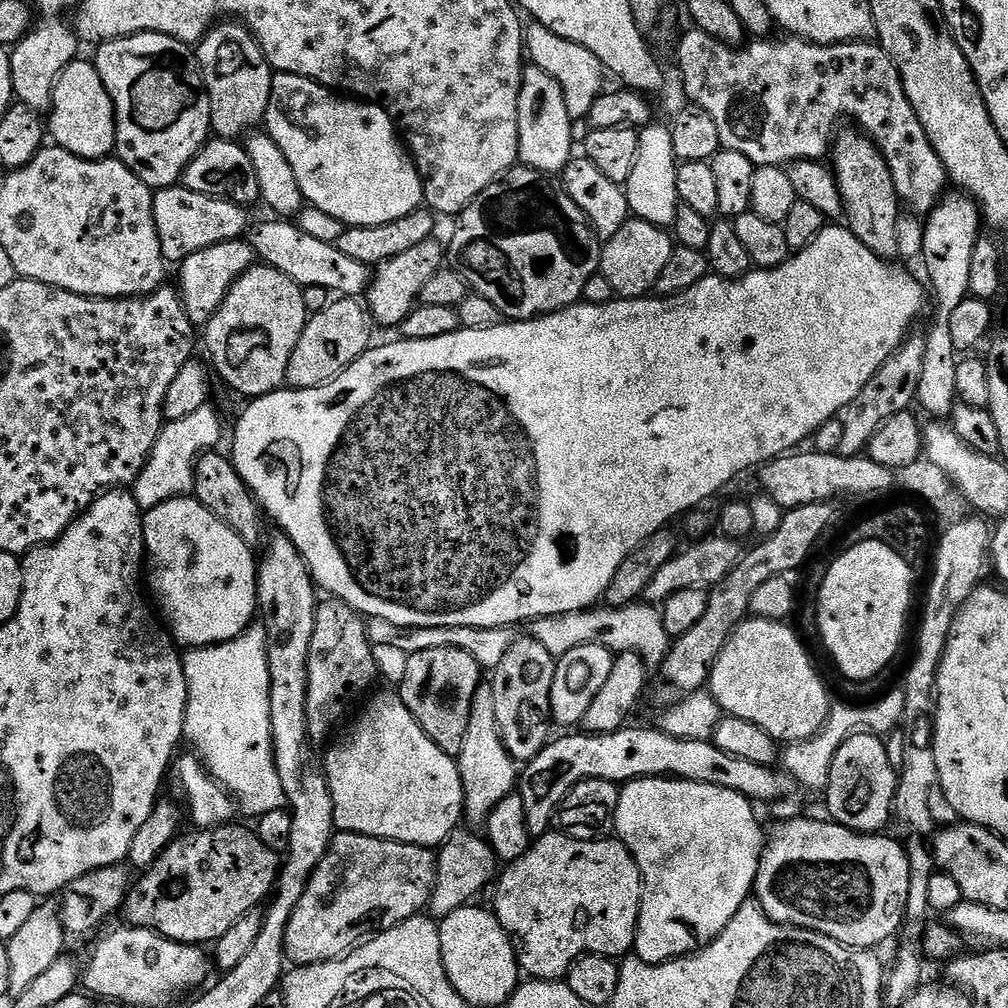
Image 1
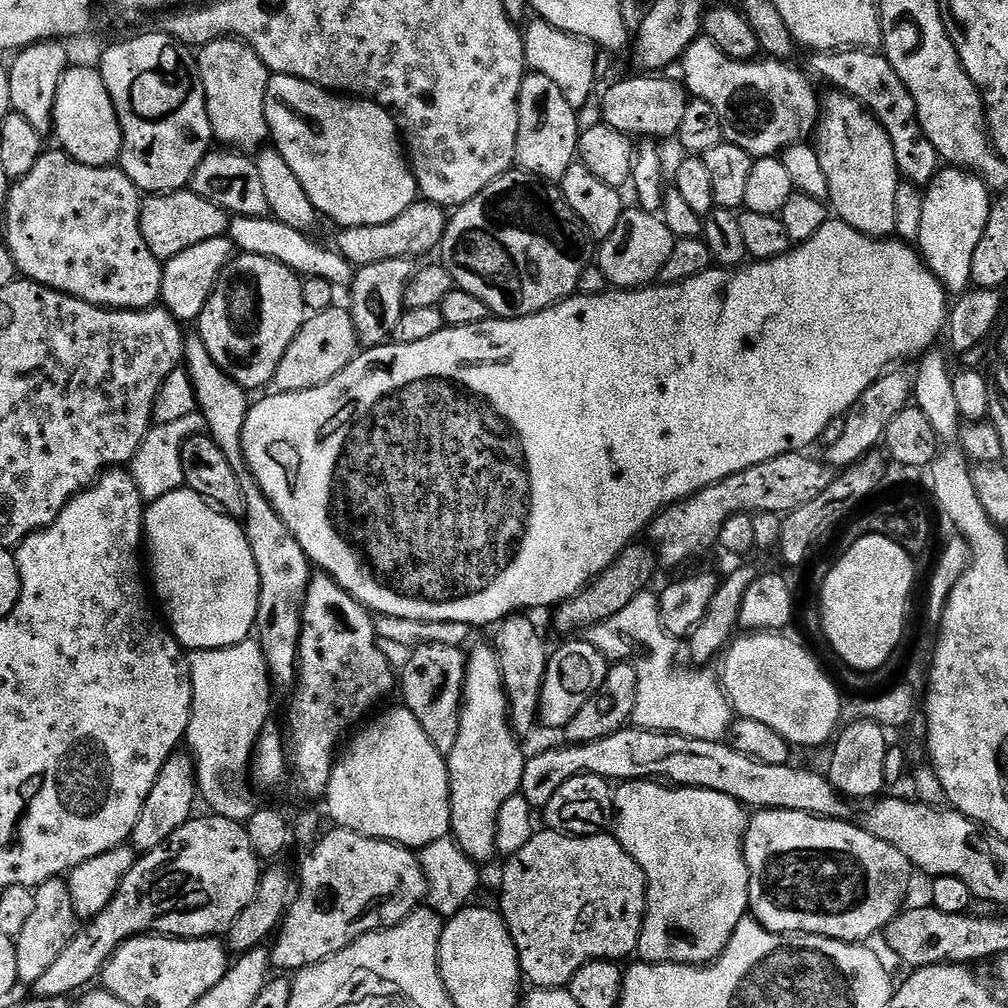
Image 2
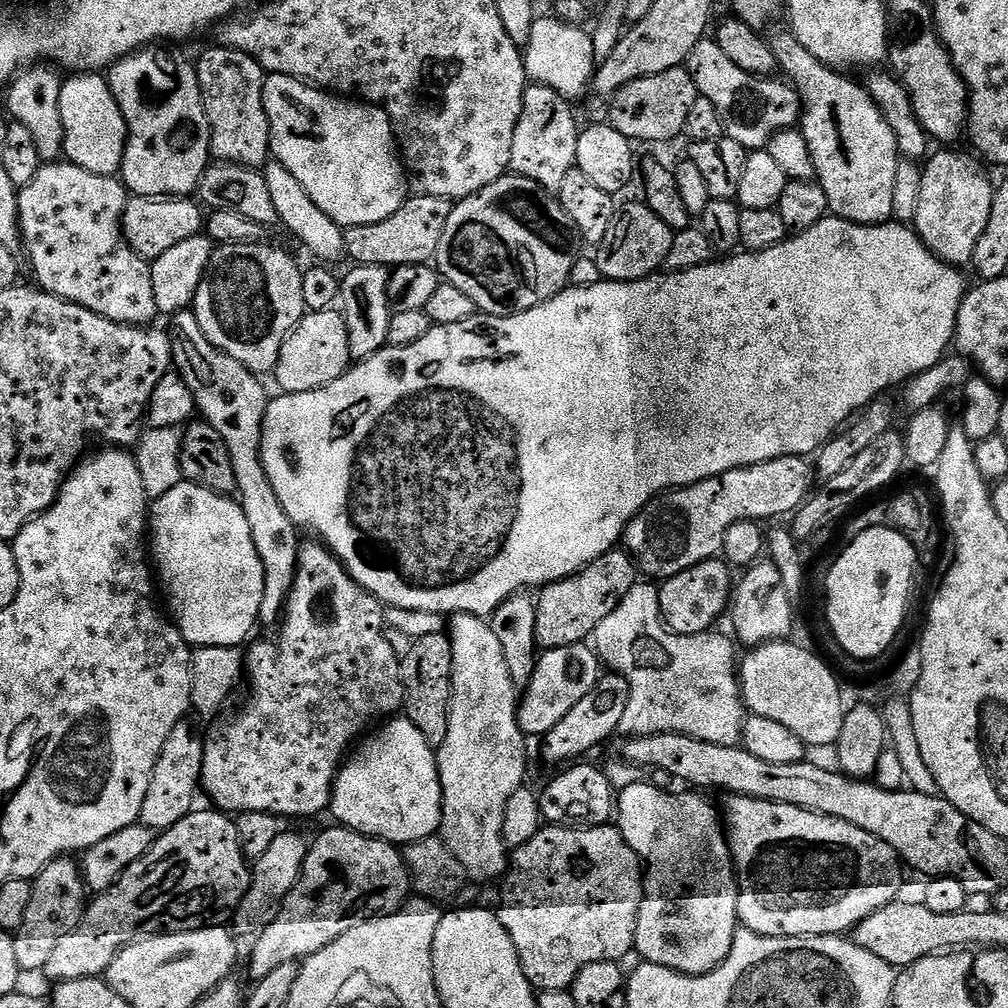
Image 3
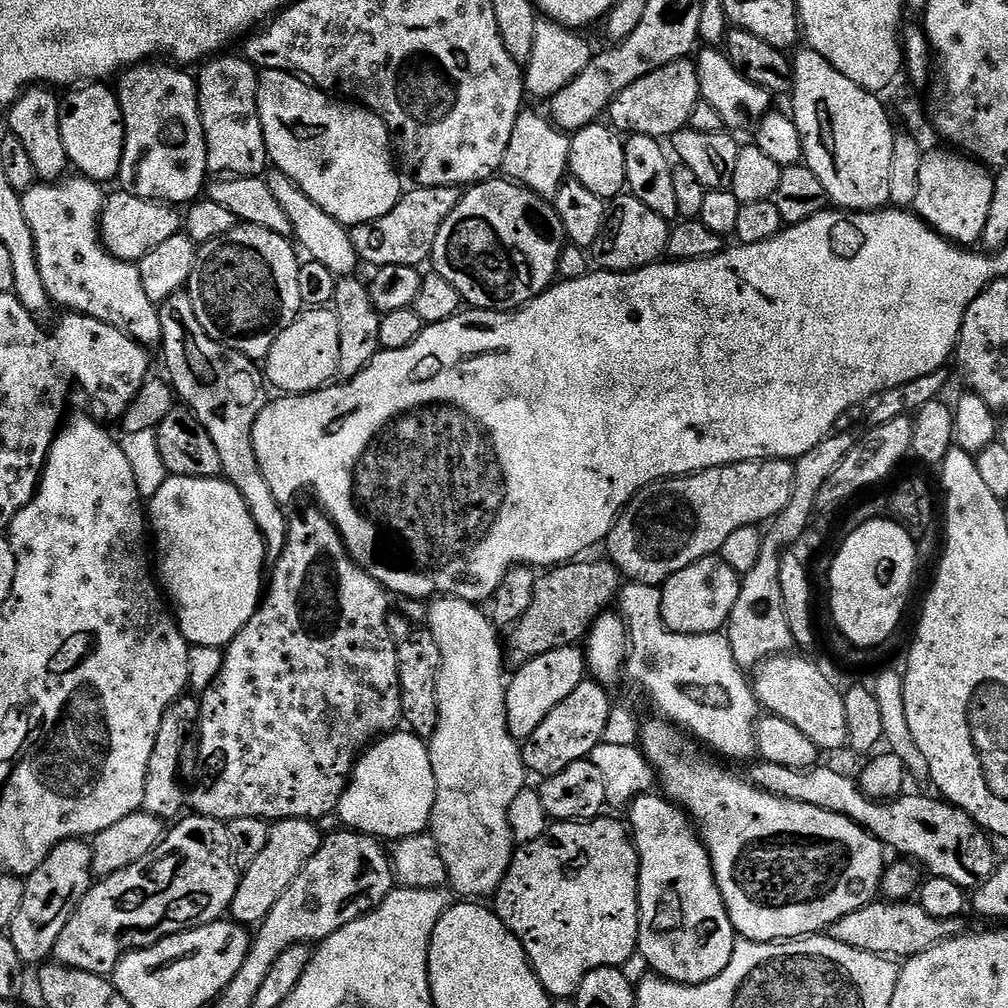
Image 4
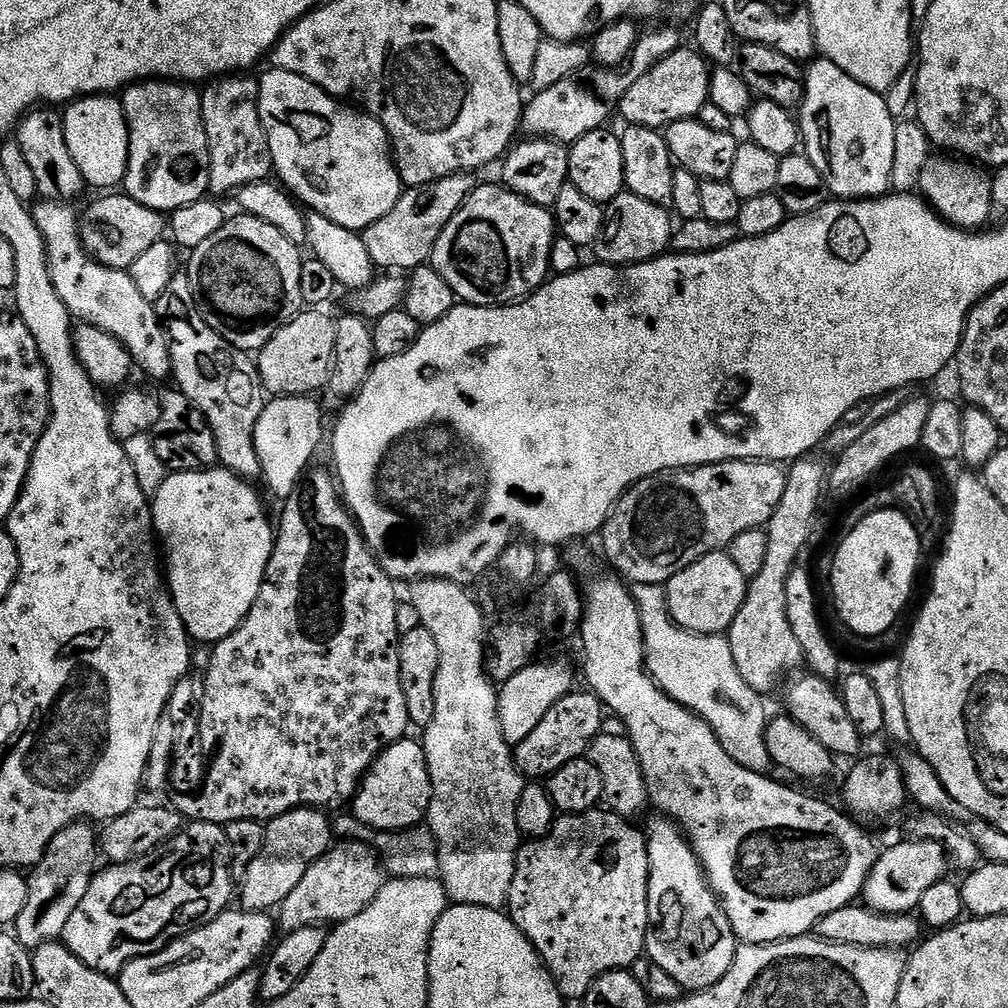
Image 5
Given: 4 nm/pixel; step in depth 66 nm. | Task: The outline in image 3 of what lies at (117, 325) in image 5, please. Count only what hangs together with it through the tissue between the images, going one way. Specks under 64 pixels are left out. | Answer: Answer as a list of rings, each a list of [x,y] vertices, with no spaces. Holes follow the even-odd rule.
[[[67,162],[41,163],[38,174],[34,174],[34,182],[30,182],[24,188],[19,189],[18,214],[20,215],[20,234],[23,247],[28,248],[28,260],[32,263],[32,272],[36,275],[35,283],[43,291],[49,292],[63,300],[74,302],[86,310],[94,310],[94,314],[102,314],[119,324],[131,324],[133,326],[148,326],[157,319],[158,313],[154,302],[154,286],[152,285],[152,265],[141,258],[132,247],[128,245],[128,239],[124,236],[124,211],[130,199],[130,193],[124,186],[123,179],[116,176],[103,176],[102,174],[90,174],[90,170],[82,170],[76,164]]]

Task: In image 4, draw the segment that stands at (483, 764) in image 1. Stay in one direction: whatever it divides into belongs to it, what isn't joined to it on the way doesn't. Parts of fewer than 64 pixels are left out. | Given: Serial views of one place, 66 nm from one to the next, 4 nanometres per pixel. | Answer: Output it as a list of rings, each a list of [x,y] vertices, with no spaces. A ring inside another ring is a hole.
[[[442,596],[433,599],[426,608],[426,625],[427,631],[438,642],[438,650],[442,650],[442,670],[438,678],[438,726],[436,733],[430,738],[428,744],[428,753],[430,754],[430,762],[434,766],[434,782],[436,783],[436,801],[434,802],[434,810],[432,811],[432,823],[430,825],[430,833],[437,840],[440,846],[441,856],[445,860],[445,868],[448,871],[448,879],[451,886],[457,888],[464,898],[484,898],[480,896],[491,897],[493,893],[499,889],[504,883],[508,867],[512,861],[514,851],[514,841],[512,831],[510,830],[510,806],[514,803],[514,798],[518,798],[518,794],[526,786],[526,769],[524,766],[524,754],[521,745],[514,739],[508,729],[508,718],[506,716],[506,694],[508,686],[506,683],[506,672],[504,676],[504,668],[506,669],[506,652],[502,647],[502,636],[499,636],[497,625],[490,619],[489,613],[484,612],[483,607],[477,606],[473,601],[463,600],[457,596]]]

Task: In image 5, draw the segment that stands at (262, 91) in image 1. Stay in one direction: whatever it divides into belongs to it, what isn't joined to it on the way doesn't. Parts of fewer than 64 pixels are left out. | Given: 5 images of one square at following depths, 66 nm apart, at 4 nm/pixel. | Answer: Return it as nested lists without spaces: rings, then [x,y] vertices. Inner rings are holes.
[[[252,74],[217,76],[205,83],[200,92],[210,154],[208,191],[216,198],[231,197],[254,182],[269,179],[274,172],[266,130],[260,117],[260,82],[255,75],[248,75]]]

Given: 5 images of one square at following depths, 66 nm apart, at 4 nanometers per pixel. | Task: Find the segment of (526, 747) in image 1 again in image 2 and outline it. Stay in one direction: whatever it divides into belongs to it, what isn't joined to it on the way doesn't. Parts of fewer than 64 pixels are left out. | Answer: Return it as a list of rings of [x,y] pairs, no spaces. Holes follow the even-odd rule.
[[[513,614],[500,621],[495,629],[494,647],[500,658],[502,682],[508,695],[508,718],[517,737],[525,738],[538,728],[540,719],[540,695],[542,682],[546,678],[550,648],[544,645],[536,624],[528,614]]]

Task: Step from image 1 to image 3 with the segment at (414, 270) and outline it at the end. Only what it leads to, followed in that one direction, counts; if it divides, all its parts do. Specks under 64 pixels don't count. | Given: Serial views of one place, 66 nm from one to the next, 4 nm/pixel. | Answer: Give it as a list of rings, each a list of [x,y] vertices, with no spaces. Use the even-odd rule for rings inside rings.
[[[362,264],[351,269],[353,272],[343,273],[340,281],[339,303],[344,304],[342,315],[348,331],[350,357],[359,362],[370,358],[388,344],[390,334],[390,318],[393,307],[388,300],[389,269],[373,264]]]

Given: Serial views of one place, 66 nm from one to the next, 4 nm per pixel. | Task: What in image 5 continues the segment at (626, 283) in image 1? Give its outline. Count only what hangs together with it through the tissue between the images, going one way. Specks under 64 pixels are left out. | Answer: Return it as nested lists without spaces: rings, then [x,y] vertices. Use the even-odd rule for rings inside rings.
[[[620,192],[604,208],[604,225],[594,245],[595,259],[602,264],[641,264],[669,251],[674,231],[673,217],[662,204],[646,202],[638,194]]]

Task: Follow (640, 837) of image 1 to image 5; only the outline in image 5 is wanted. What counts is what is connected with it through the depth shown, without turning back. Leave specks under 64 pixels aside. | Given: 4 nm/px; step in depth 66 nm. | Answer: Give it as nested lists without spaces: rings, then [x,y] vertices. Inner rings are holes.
[[[659,819],[650,821],[646,827],[650,858],[646,956],[674,983],[688,988],[684,990],[703,992],[730,970],[738,941],[688,837],[673,820]]]

